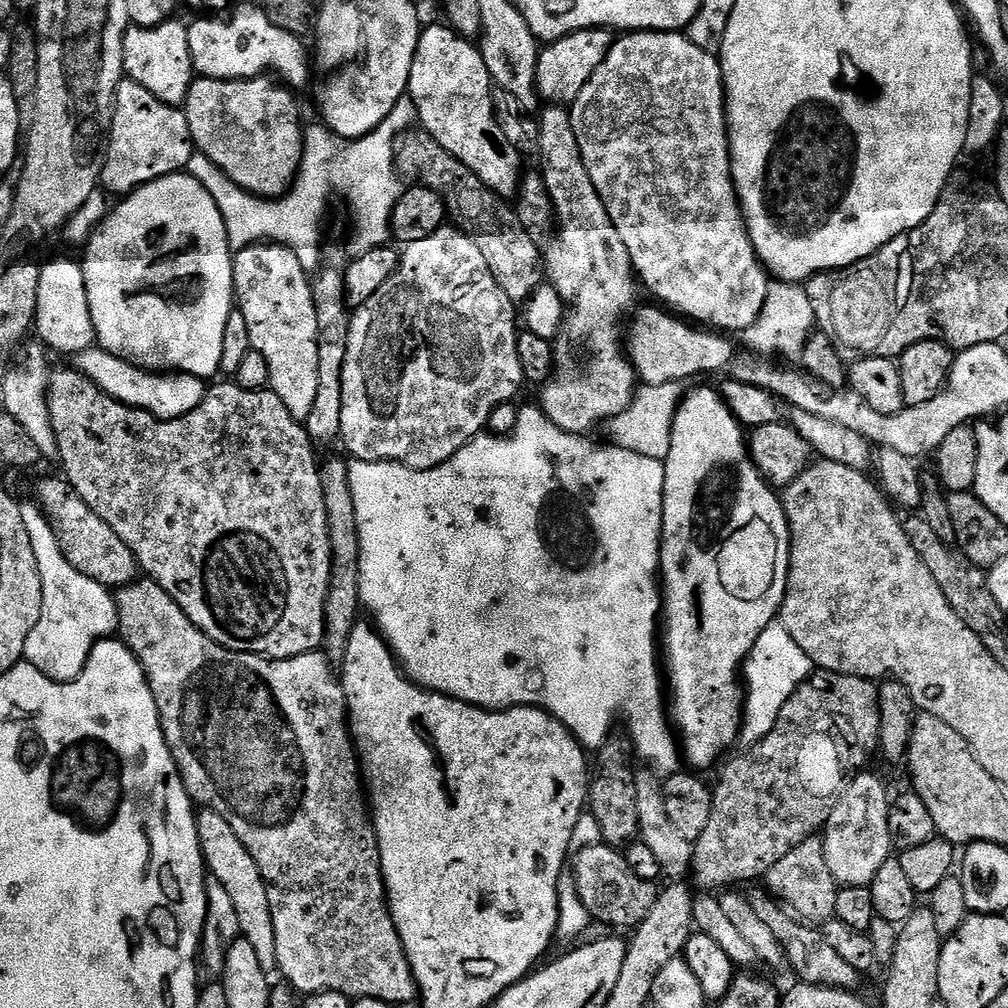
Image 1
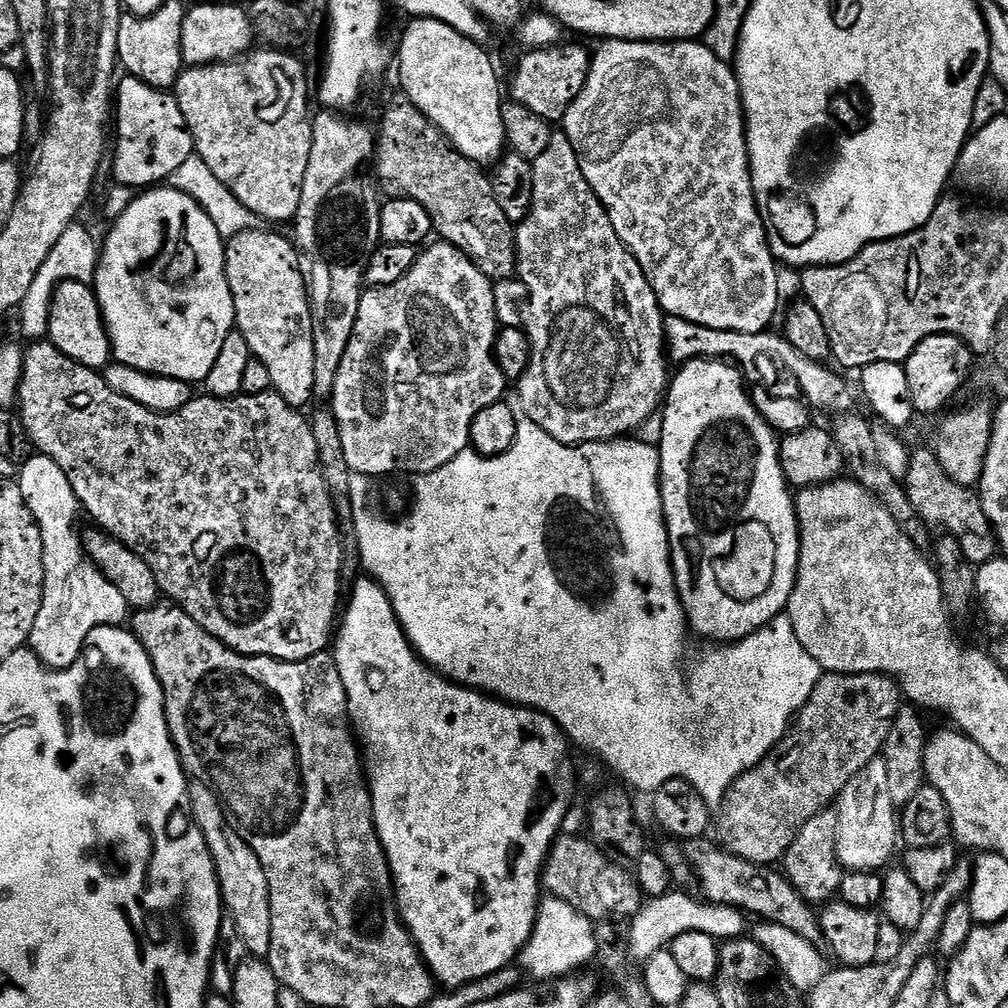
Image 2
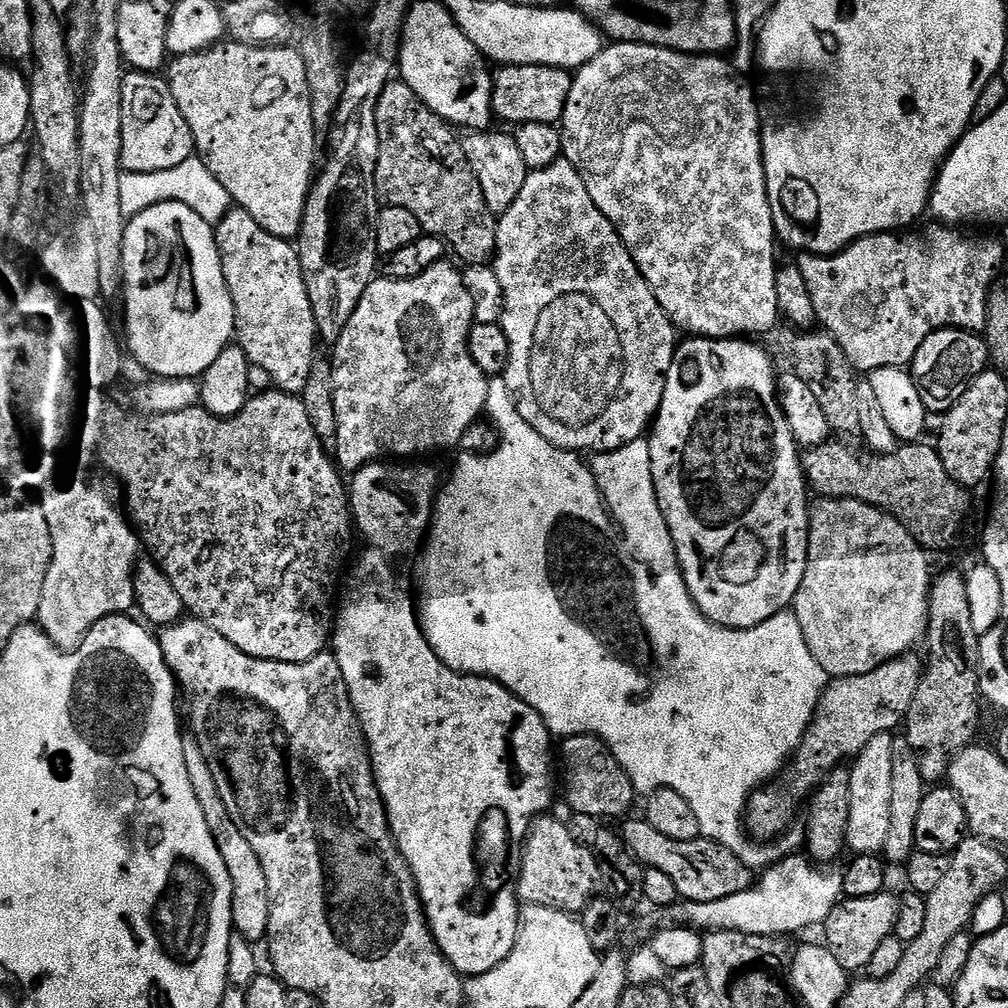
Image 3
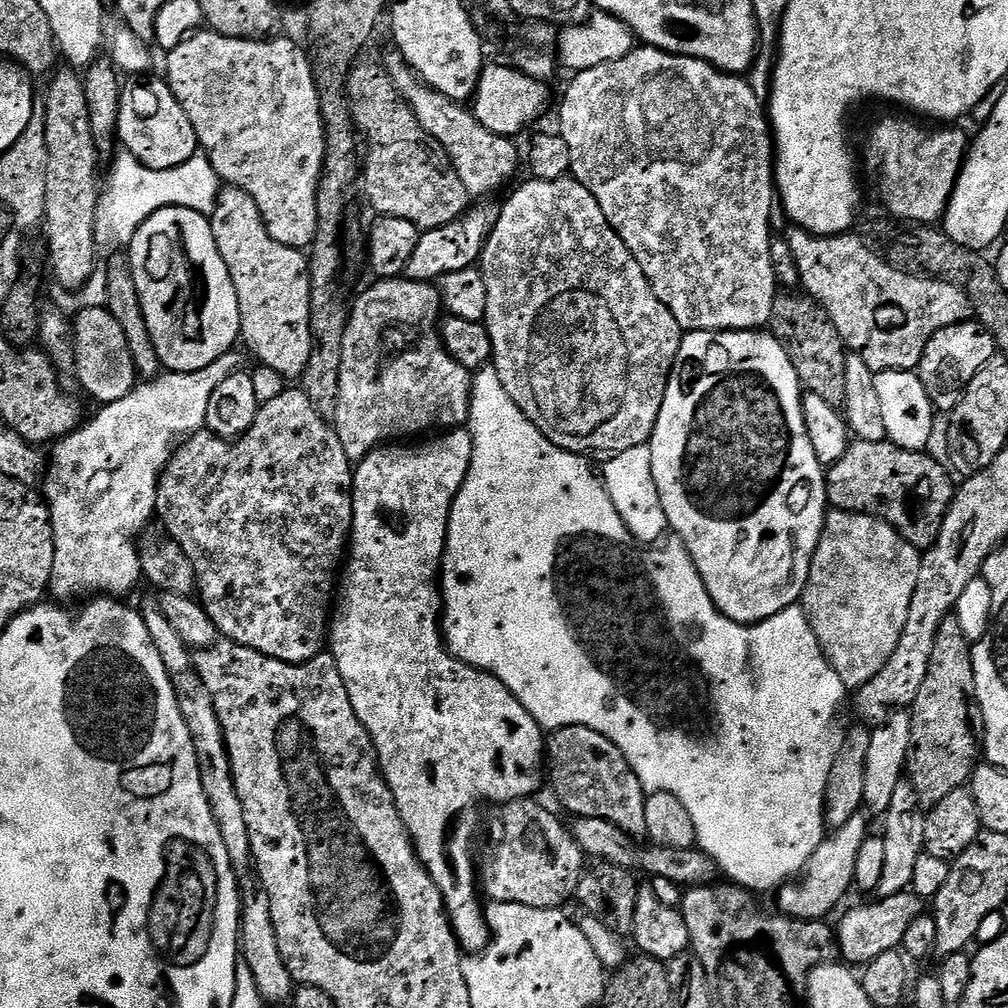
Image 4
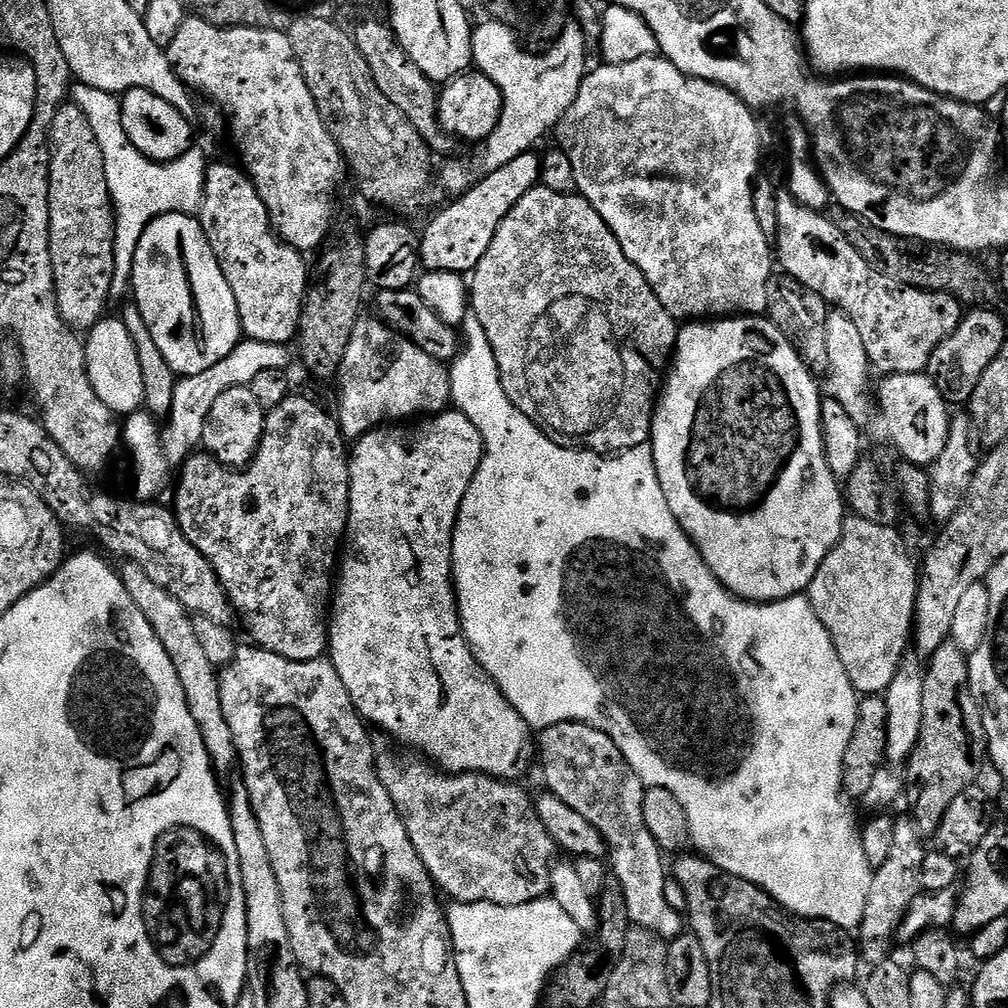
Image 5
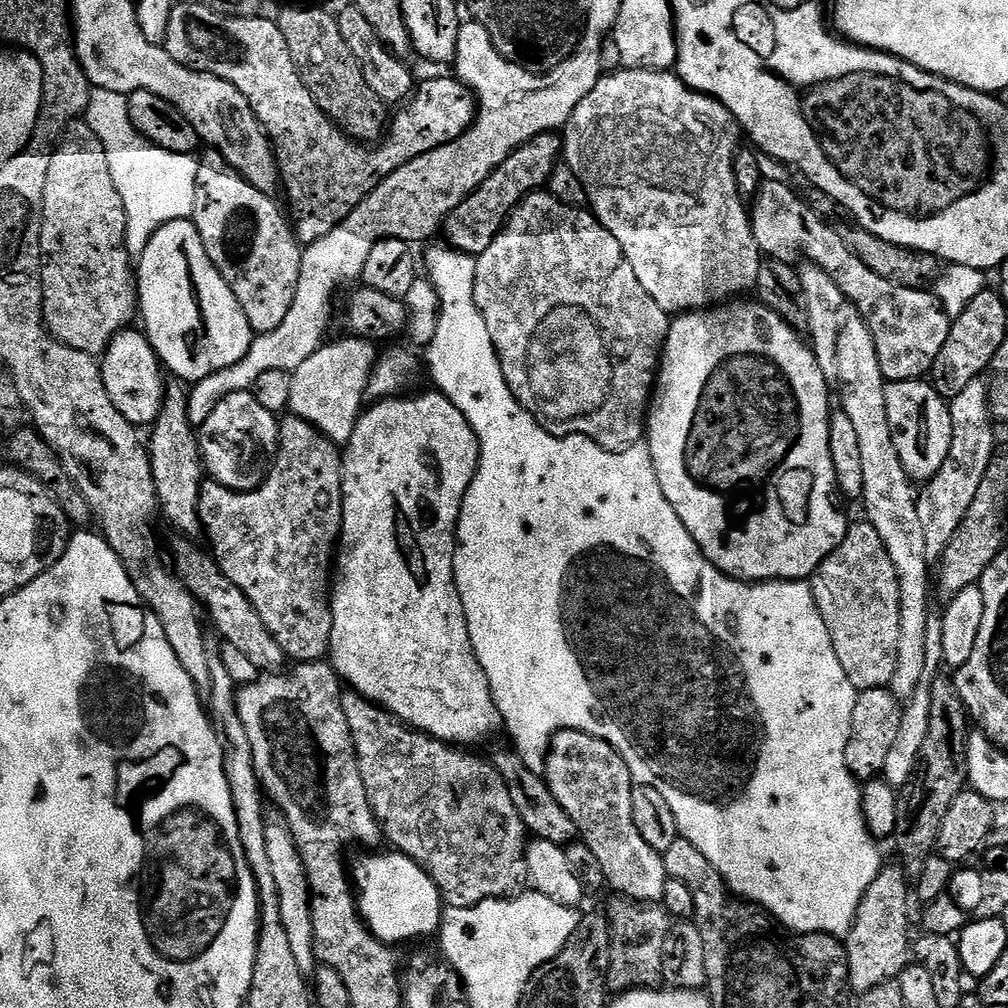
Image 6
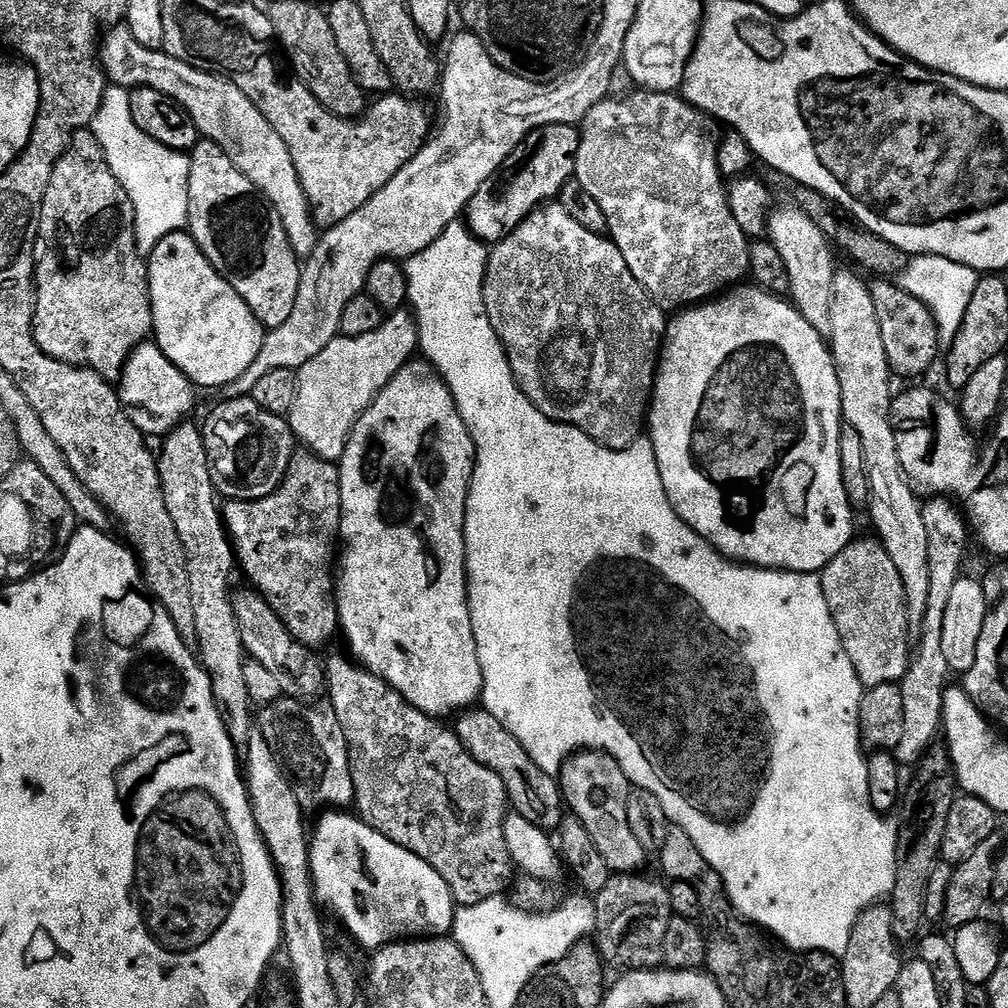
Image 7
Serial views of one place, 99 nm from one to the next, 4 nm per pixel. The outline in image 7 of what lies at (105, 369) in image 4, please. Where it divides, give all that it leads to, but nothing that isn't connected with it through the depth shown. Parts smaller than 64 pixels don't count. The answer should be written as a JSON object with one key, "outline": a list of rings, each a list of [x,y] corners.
{"outline":[[[155,342],[142,343],[131,352],[118,381],[121,408],[130,422],[134,422],[136,429],[148,438],[163,438],[191,417],[188,415],[192,412],[192,392],[192,381],[168,361]]]}

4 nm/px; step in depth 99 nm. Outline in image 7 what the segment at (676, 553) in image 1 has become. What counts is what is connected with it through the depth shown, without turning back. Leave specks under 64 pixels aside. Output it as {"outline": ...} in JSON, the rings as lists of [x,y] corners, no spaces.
{"outline":[[[736,286],[715,298],[689,306],[671,317],[664,333],[660,359],[656,370],[656,387],[646,417],[646,428],[658,458],[658,474],[670,498],[670,506],[702,539],[738,564],[753,568],[774,568],[777,572],[811,572],[819,574],[825,566],[854,539],[852,533],[852,503],[846,498],[842,482],[842,462],[838,458],[838,438],[842,427],[842,390],[832,361],[831,347],[825,337],[787,299],[773,296],[771,292],[755,286]]]}

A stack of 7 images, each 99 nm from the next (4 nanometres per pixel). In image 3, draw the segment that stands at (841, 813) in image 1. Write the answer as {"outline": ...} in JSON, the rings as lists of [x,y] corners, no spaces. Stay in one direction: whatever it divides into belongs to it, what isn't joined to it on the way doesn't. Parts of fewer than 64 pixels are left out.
{"outline":[[[878,734],[878,738],[870,738],[864,749],[851,761],[848,777],[850,778],[850,822],[846,826],[847,851],[856,856],[875,856],[883,853],[886,846],[886,833],[890,830],[890,802],[892,800],[892,777],[894,750],[893,737],[889,734]]]}

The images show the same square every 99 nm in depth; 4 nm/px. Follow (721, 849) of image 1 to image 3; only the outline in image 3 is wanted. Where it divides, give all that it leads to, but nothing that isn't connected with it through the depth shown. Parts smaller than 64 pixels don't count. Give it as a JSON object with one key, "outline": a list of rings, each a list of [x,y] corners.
{"outline":[[[910,654],[902,656],[861,676],[841,676],[829,683],[818,702],[812,724],[806,730],[804,740],[796,749],[796,754],[790,763],[783,769],[784,781],[781,782],[780,788],[776,782],[769,783],[767,786],[757,788],[748,800],[746,831],[751,839],[757,842],[772,842],[783,837],[793,827],[792,819],[796,816],[796,807],[799,806],[800,799],[802,804],[805,798],[811,797],[812,793],[828,779],[835,768],[855,760],[856,755],[870,742],[870,738],[878,738],[878,734],[895,733],[895,728],[897,731],[903,725],[914,702],[914,694],[918,690],[922,675],[921,663],[917,663],[913,658],[914,656]]]}

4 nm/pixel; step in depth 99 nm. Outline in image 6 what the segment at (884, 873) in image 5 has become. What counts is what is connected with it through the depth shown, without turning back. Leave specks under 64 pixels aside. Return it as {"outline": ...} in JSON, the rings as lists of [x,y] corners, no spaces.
{"outline":[[[899,863],[881,867],[880,872],[870,882],[866,894],[856,911],[852,929],[843,941],[848,955],[848,986],[853,993],[863,994],[874,990],[874,986],[882,986],[882,982],[899,977],[903,968],[910,963],[910,936],[908,940],[908,892],[910,896],[910,877]]]}

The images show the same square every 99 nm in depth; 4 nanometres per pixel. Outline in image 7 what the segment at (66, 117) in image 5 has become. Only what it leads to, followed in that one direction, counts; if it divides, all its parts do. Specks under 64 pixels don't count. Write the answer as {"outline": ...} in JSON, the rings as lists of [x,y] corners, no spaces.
{"outline":[[[90,131],[72,135],[70,146],[52,168],[50,186],[40,211],[36,234],[36,274],[32,337],[50,358],[89,368],[116,382],[124,363],[137,346],[153,335],[152,299],[148,293],[148,266],[136,248],[134,206],[110,170],[102,146]]]}

